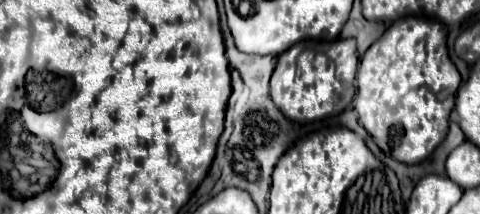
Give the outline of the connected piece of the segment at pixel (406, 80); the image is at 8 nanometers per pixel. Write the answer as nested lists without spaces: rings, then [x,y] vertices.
[[[427,17],[397,19],[361,57],[353,107],[381,151],[403,163],[421,163],[447,135],[461,75],[445,47],[445,27]]]

